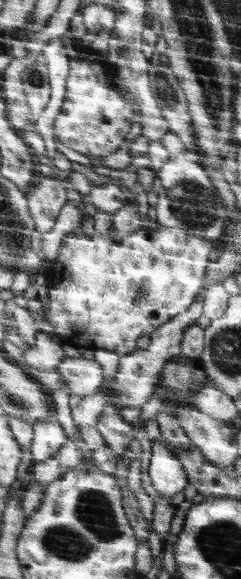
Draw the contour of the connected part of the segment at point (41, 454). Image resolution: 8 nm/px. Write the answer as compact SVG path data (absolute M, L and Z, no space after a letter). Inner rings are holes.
M56 418L38 420L32 428L34 431L31 446L33 463L50 458L67 441L65 428Z

